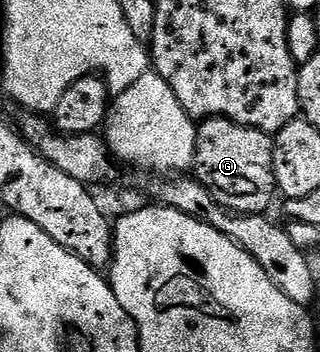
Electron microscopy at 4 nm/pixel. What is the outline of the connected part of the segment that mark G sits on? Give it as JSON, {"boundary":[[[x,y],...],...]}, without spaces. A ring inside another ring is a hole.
{"boundary":[[[206,119],[197,129],[197,157],[195,160],[195,178],[223,205],[228,211],[238,215],[264,215],[270,209],[273,198],[278,198],[277,181],[273,172],[274,136],[259,129],[239,125],[230,119]]]}

